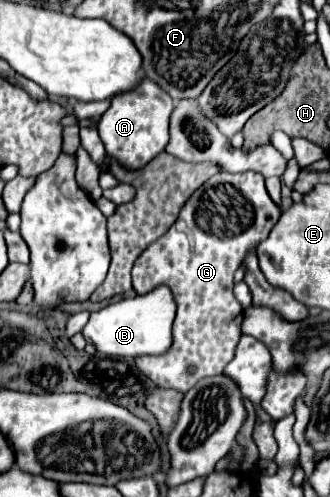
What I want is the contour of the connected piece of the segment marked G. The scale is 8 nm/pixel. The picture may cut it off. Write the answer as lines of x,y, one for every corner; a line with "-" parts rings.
220,171
214,177
210,177
200,189
196,189
196,193
184,203
172,229
158,241
154,241
148,249
144,249
142,255
136,259
132,269
132,285
136,293
148,293
156,285
164,283
170,287
178,305
172,331
174,343
170,351
156,357
136,359
136,367
158,387
186,393
200,379
222,373
224,367
234,359
236,345
242,337
242,305
234,297
234,273
242,265
242,257
248,251
256,249
256,245
260,245
268,237
278,217
280,209
268,197
264,177
260,173
244,171
232,175

